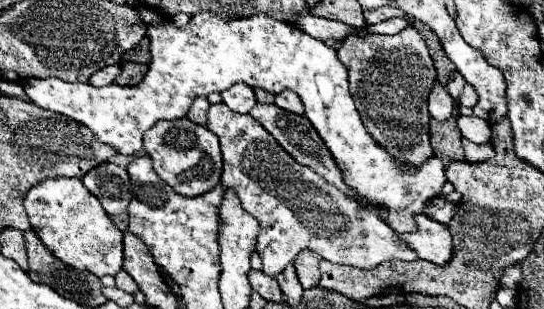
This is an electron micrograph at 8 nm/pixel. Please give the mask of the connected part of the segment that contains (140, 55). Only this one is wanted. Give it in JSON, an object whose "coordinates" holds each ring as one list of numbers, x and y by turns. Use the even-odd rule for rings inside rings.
{"coordinates":[[144,37,142,41,140,41,140,45,134,49,134,51,128,51,128,53,124,53,124,61,136,61,136,63,144,63,144,65,148,65,150,63,150,51,148,51,148,45,150,45,150,41]]}

